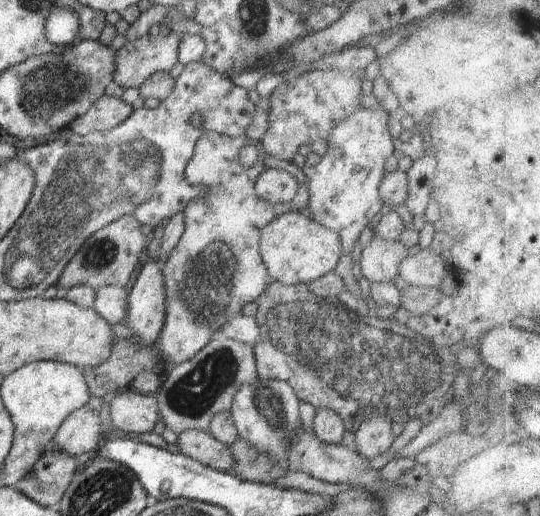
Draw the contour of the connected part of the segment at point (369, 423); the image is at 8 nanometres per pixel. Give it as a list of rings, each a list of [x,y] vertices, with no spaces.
[[[367,413],[354,433],[354,451],[368,460],[387,451],[396,439],[391,430],[391,423],[385,414]]]

